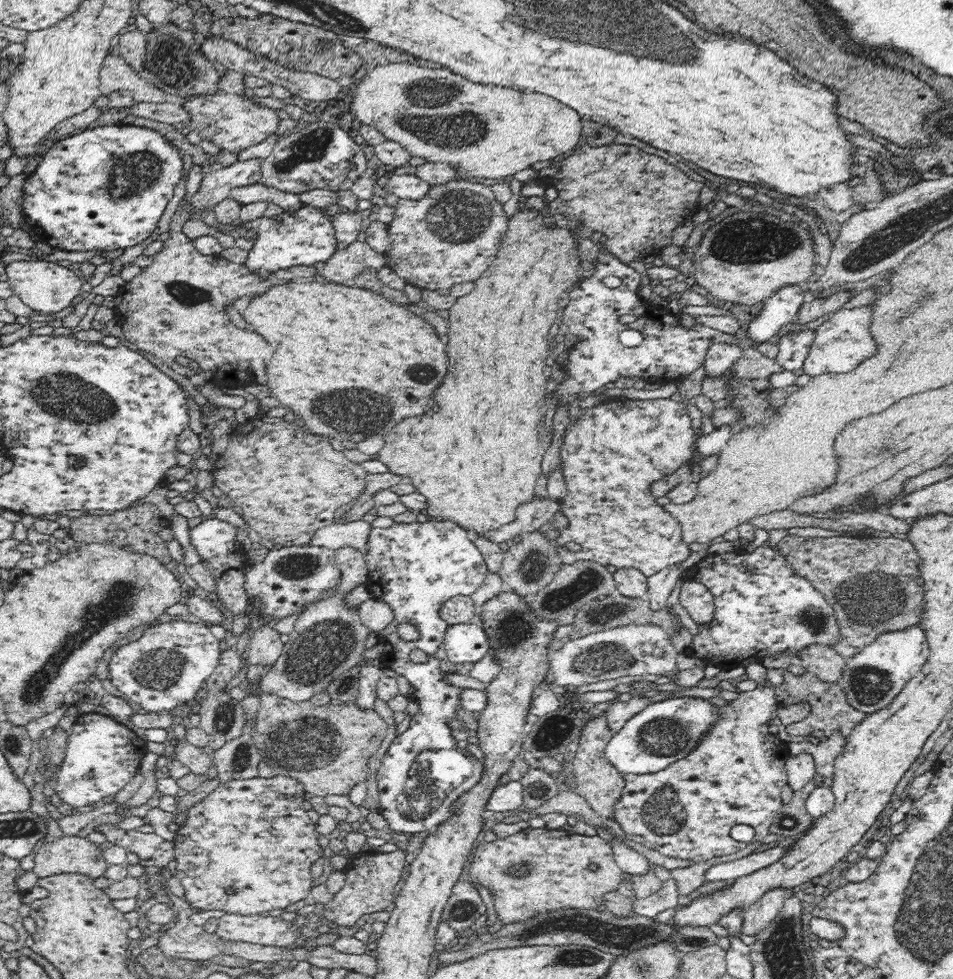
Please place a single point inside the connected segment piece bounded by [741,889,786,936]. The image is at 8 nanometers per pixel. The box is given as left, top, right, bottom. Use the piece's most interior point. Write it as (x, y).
(761, 914)

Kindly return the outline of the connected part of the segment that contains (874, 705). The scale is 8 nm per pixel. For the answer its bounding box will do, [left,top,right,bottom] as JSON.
[837,624,929,715]

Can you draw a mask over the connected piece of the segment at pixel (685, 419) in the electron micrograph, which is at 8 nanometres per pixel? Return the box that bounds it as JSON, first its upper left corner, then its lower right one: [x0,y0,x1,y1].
[555,397,696,577]

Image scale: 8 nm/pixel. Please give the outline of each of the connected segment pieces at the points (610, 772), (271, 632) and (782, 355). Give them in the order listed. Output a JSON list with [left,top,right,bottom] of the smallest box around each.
[[569,717,625,820],[246,624,284,667],[775,331,815,370]]

